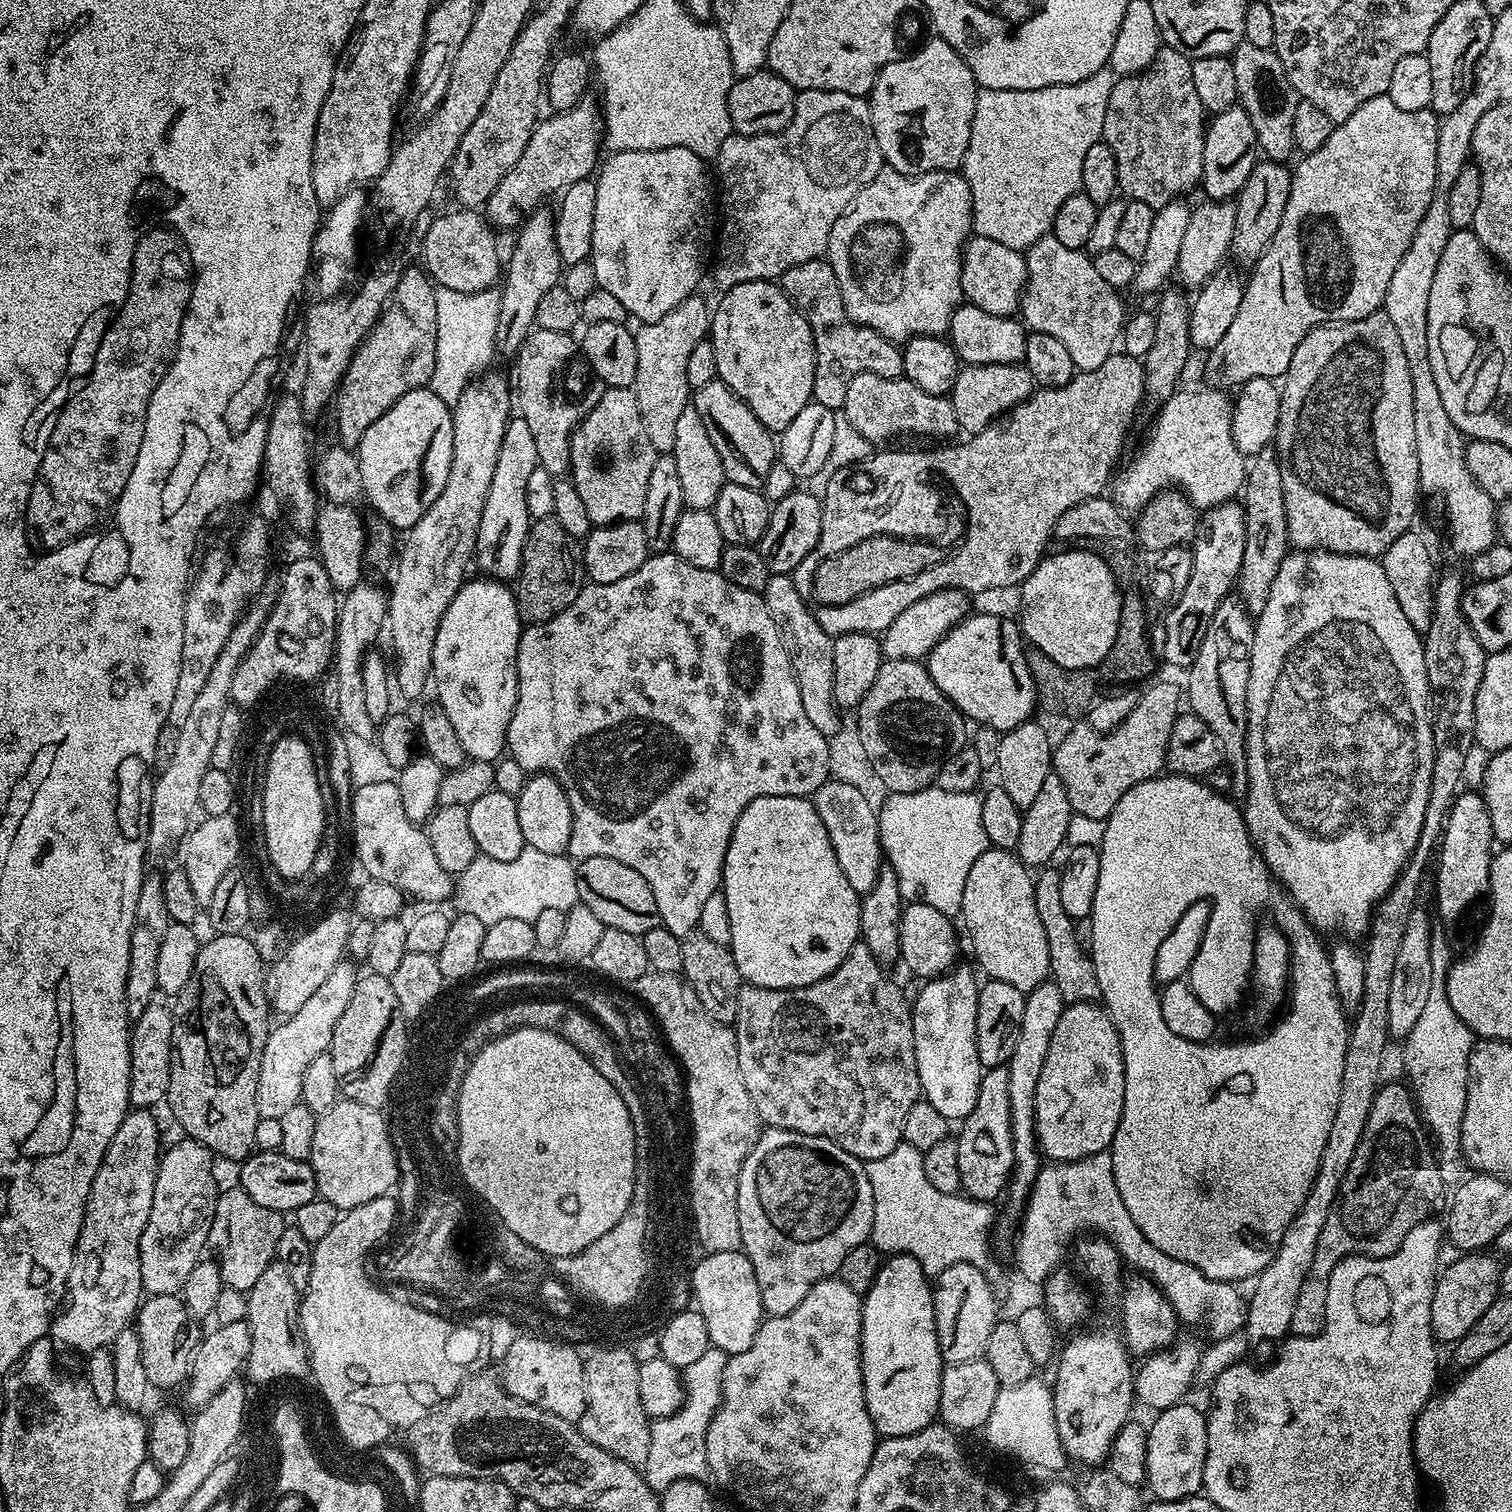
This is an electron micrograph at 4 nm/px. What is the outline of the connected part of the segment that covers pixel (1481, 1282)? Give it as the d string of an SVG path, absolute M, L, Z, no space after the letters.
M1483 1251L1457 1255L1457 1260L1436 1277L1436 1289L1430 1306L1432 1334L1441 1345L1455 1345L1490 1310L1500 1291L1501 1261L1495 1255L1484 1256Z

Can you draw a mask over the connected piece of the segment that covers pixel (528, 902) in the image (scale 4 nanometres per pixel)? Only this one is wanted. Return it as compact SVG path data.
M528 845L509 862L477 855L474 862L459 873L453 889L453 902L456 912L473 914L485 927L507 918L532 921L544 910L567 912L579 903L575 863L565 855L545 854Z

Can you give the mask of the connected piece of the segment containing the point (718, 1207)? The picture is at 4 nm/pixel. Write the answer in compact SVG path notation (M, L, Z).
M649 970L642 974L642 978L633 980L630 988L636 1000L654 1017L686 1081L686 1110L688 1106L688 1112L692 1115L691 1165L687 1174L687 1191L690 1193L690 1220L693 1225L696 1223L696 1236L700 1239L705 1253L741 1251L742 1226L738 1226L738 1178L750 1150L760 1141L762 1121L758 1110L754 1110L754 1102L746 1090L746 1082L742 1082L742 1070L738 1070L735 1031L729 1025L719 1024L712 1018L683 975L662 974Z

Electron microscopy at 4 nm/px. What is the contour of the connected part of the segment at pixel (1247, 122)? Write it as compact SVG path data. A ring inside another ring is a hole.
M1241 106L1226 108L1215 113L1207 121L1204 130L1204 174L1202 189L1210 200L1226 200L1235 197L1242 190L1246 178L1250 178L1252 168L1258 162L1258 156L1248 152L1258 144L1258 124L1248 117Z

